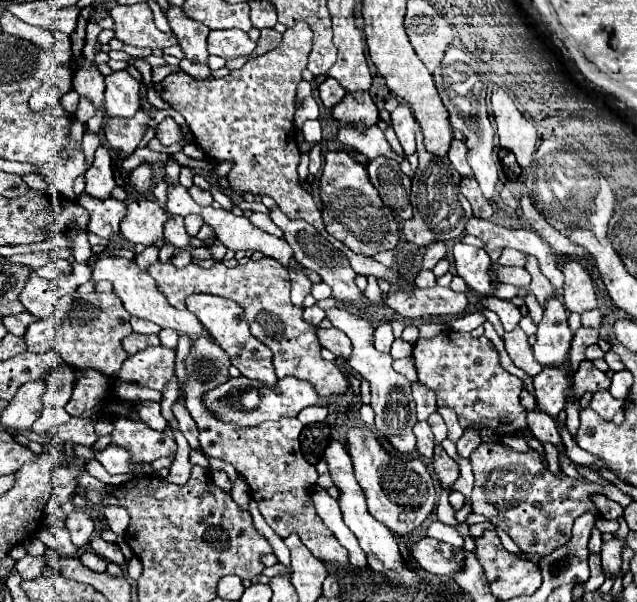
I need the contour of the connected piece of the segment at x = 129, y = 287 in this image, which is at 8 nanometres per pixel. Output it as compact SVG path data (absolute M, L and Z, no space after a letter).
M104 256L104 258L98 258L96 264L94 264L94 274L92 274L92 280L94 282L100 282L100 280L112 280L112 292L124 302L124 308L132 314L132 316L138 316L138 318L144 318L144 320L150 320L154 324L158 324L160 328L174 328L178 334L188 334L192 340L196 340L198 336L206 334L204 326L200 324L200 320L188 312L188 310L178 310L174 306L168 304L168 300L160 294L160 290L156 288L156 282L152 280L152 276L138 268L138 264L134 260L128 260L128 258L118 258L118 256Z

